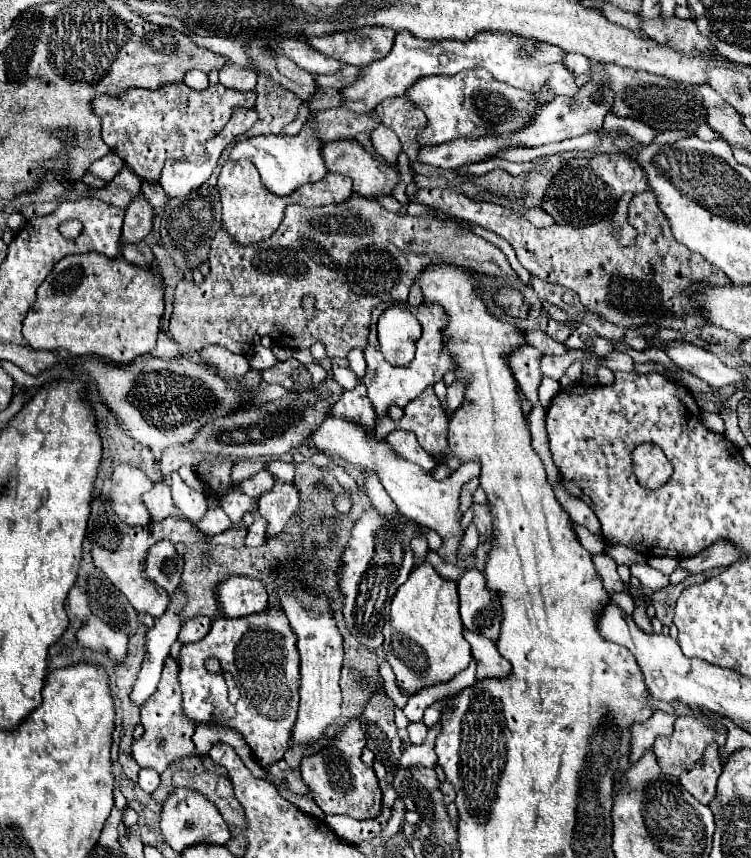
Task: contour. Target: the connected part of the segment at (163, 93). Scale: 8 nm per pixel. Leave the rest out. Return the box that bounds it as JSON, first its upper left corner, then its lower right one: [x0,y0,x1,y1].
[92,83,256,183]

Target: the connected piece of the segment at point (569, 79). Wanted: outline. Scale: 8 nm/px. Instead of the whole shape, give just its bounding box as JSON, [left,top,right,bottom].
[536,65,578,105]

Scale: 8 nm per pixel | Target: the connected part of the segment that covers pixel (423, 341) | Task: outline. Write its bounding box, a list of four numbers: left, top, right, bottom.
[362,305,456,419]

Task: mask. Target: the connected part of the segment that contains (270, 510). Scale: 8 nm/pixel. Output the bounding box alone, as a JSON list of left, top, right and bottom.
[258,481,298,537]

